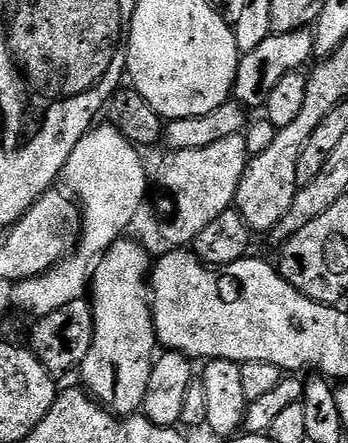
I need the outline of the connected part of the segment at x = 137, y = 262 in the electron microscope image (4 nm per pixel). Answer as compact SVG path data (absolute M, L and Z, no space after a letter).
M117 239L99 257L89 277L93 342L81 365L81 384L108 412L120 418L142 409L151 373L151 359L157 352L146 251L148 249L138 239Z

